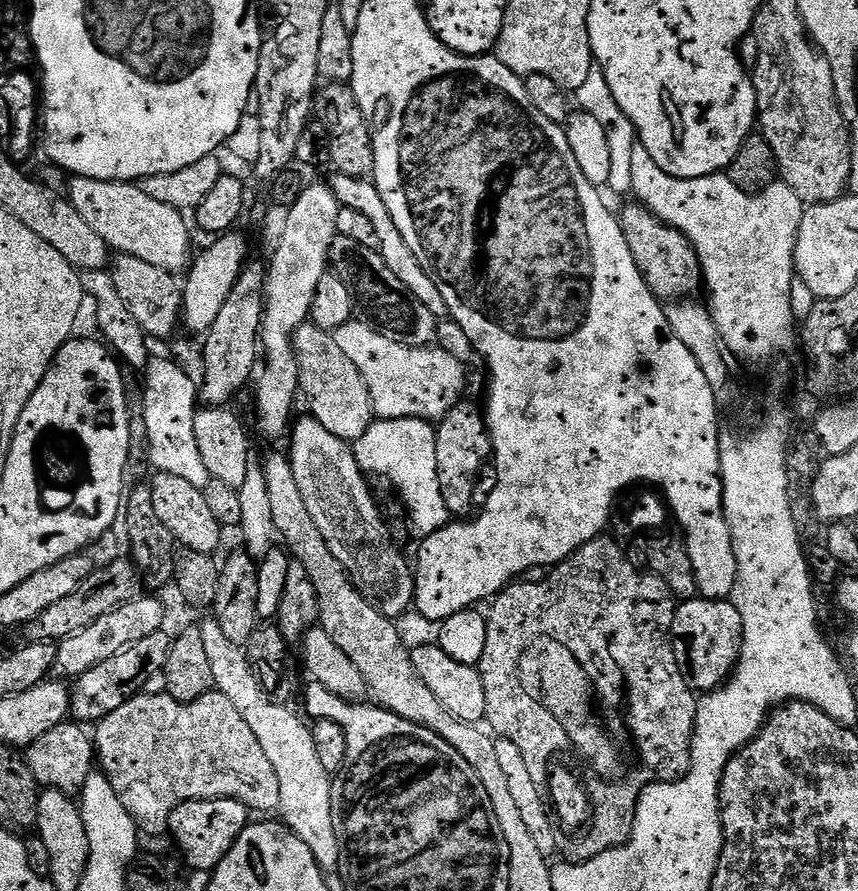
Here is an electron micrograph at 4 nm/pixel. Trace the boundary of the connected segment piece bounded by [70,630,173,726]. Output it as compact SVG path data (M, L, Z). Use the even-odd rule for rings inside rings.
M161 630L150 634L150 638L142 638L142 642L114 654L114 658L106 658L106 662L98 662L98 666L94 666L94 670L86 670L86 674L75 677L70 688L72 694L71 719L84 726L95 725L114 710L118 710L118 706L141 695L147 689L144 687L155 676L157 679L166 666L166 658L170 654L170 646L173 642L173 637L167 636L166 633L167 631Z

